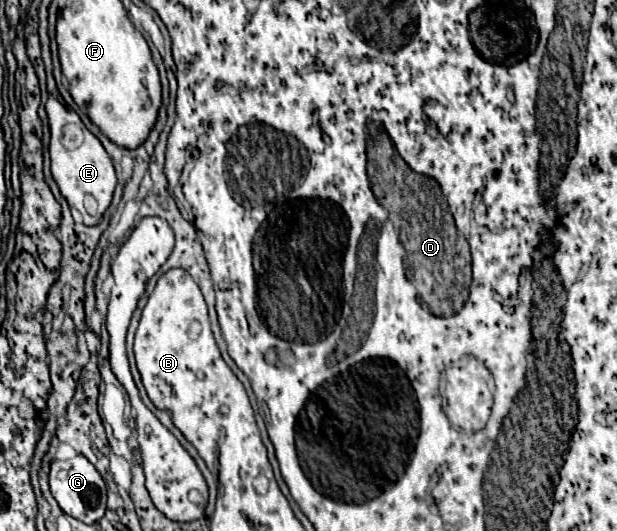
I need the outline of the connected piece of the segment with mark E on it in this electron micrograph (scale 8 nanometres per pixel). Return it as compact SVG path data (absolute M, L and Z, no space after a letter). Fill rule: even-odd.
M44 36L42 38L42 60L44 60L44 66L46 66L46 76L48 76L48 102L46 102L46 112L48 112L48 118L50 118L50 159L51 159L51 173L54 176L54 182L58 184L62 196L68 200L70 208L76 208L82 212L84 216L84 224L88 226L94 226L98 224L98 220L102 218L102 214L106 212L106 208L110 206L110 200L112 200L112 194L114 194L114 188L116 188L116 174L114 174L114 166L112 166L112 160L108 156L108 152L104 150L102 142L90 132L84 128L84 124L80 122L78 114L70 108L66 108L58 88L56 88L56 82L52 78L52 60L50 60L50 44L48 44L48 38ZM68 122L76 122L82 126L84 130L84 144L76 150L66 150L62 146L62 128L64 124ZM89 199L96 201L97 210L94 215L88 214L85 208L85 202Z

